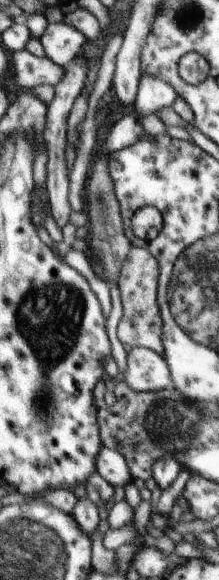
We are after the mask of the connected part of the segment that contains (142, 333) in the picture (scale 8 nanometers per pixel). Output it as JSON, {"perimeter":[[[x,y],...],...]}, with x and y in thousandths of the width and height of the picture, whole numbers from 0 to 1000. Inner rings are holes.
{"perimeter":[[[607,426],[566,452],[543,479],[543,500],[562,524],[562,543],[534,566],[543,586],[607,600],[671,598],[749,617],[749,552],[721,522],[735,460],[726,450],[667,428]]]}

